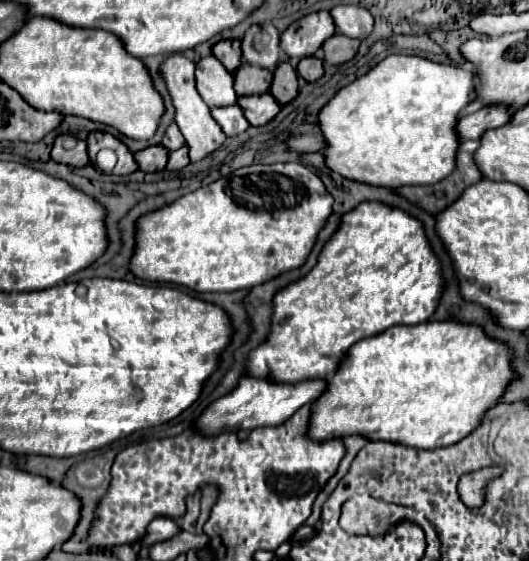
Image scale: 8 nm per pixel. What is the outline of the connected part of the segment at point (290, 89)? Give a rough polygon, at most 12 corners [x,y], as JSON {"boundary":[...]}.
{"boundary":[[277,65],[271,95],[285,105],[297,95],[297,71]]}

